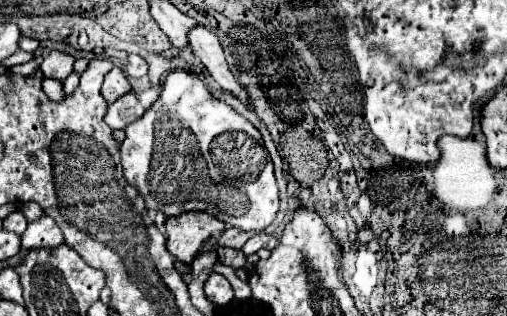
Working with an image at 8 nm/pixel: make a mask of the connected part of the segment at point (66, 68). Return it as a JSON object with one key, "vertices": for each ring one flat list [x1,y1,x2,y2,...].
{"vertices":[[50,51,50,55,44,57,42,63,40,63,40,71,42,71,46,77,54,77,54,79,64,81,64,79,72,73,74,61,76,61,76,59,74,59,72,55,68,55,68,53]]}

